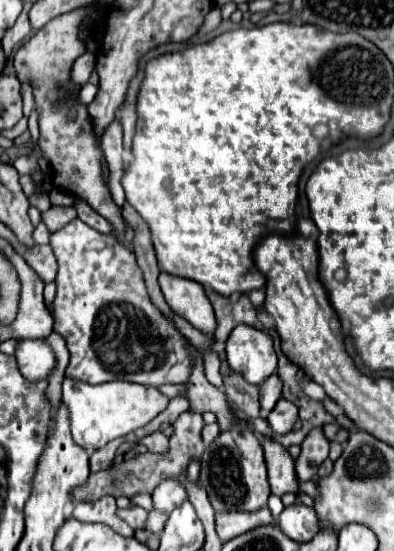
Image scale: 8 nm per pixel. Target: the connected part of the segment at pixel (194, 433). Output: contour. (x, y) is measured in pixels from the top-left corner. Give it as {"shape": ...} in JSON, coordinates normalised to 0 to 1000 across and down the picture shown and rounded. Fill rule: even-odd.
{"shape":[[[475,746],[464,753],[454,753],[454,760],[439,768],[439,789],[429,797],[429,815],[419,822],[363,822],[348,826],[338,833],[317,833],[307,840],[282,844],[277,851],[261,851],[251,858],[226,862],[221,869],[221,884],[201,884],[201,891],[190,891],[190,909],[241,909],[256,906],[261,898],[287,898],[287,902],[338,902],[353,895],[388,895],[388,887],[429,866],[449,866],[459,862],[464,851],[475,851],[475,844],[485,837],[505,837],[510,822],[515,822],[515,797],[510,797],[510,779],[515,779],[515,757],[505,750]]]}

